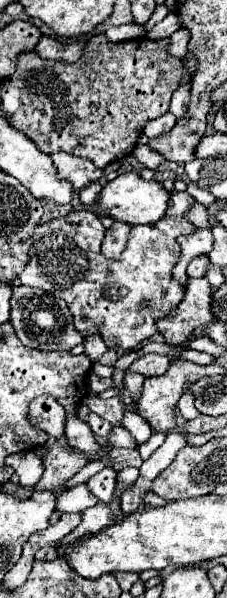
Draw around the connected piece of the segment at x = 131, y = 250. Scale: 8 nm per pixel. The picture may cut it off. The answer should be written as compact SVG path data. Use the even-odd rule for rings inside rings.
M174 191L170 200L172 209L168 209L166 215L158 223L132 227L128 247L124 249L120 259L106 259L102 255L100 245L104 239L104 225L100 223L98 215L94 215L90 211L74 211L66 217L58 217L48 223L40 223L34 229L32 245L28 249L28 263L26 263L24 271L18 275L18 281L22 285L38 287L38 289L44 289L44 291L64 299L72 313L74 327L76 327L76 331L82 333L82 337L100 335L110 349L112 347L120 347L124 351L136 349L142 341L146 341L158 333L156 319L168 315L184 299L184 287L172 277L172 269L180 259L178 235L190 235L196 229L192 223L186 221L186 213L192 207L194 199L186 191ZM144 301L148 301L150 307L144 309L142 307Z

